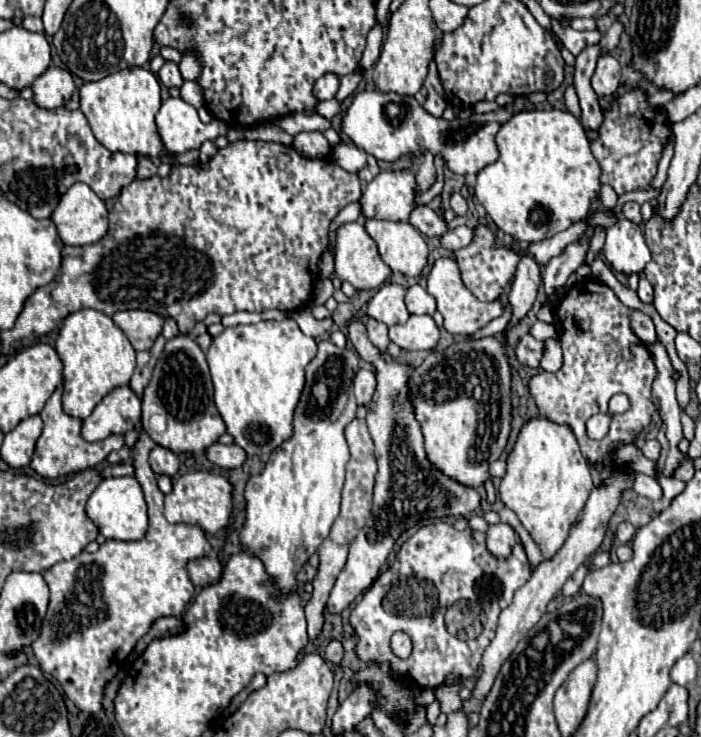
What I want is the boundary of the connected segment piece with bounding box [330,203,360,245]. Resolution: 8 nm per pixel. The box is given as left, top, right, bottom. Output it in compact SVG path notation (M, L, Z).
M352 203L348 207L344 207L338 217L334 217L334 221L330 223L330 245L334 245L334 235L336 235L336 229L344 223L350 223L350 221L356 221L360 217L360 205L358 203Z

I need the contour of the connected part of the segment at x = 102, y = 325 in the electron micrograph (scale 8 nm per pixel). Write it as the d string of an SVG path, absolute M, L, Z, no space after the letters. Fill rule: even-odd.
M80 309L64 319L56 339L56 351L64 363L62 407L64 413L78 419L86 419L112 389L128 385L136 365L134 349L126 335L108 315L96 309Z

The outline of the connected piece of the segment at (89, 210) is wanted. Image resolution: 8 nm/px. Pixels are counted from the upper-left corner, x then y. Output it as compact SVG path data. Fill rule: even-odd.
M74 183L62 195L52 221L64 245L92 245L108 231L106 205L86 183Z

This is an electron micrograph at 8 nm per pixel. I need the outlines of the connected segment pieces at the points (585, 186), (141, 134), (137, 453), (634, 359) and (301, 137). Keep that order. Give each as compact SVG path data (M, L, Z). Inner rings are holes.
M560 109L520 111L500 125L496 147L500 155L478 173L474 195L504 233L520 243L536 243L568 229L570 223L582 221L588 215L592 199L600 193L600 165L590 151L584 127L572 113Z
M134 67L110 73L102 81L86 81L80 87L80 111L86 115L94 137L110 151L146 157L164 157L162 141L156 133L154 115L160 109L160 83L148 69Z
M140 423L136 425L136 431L140 433L140 437L136 439L132 447L134 477L142 485L146 501L150 505L150 527L144 539L132 541L132 543L106 541L100 545L96 553L82 551L74 559L56 563L44 573L44 579L50 587L50 605L48 605L46 617L42 619L40 637L32 641L32 653L38 659L40 669L50 673L62 685L66 697L84 713L98 713L102 709L102 691L106 683L114 677L122 659L130 655L136 641L144 633L148 633L152 623L166 615L172 615L172 617L182 615L186 603L190 601L194 593L190 591L192 587L190 587L190 579L186 573L186 563L190 559L204 557L210 551L210 543L206 541L206 535L200 527L184 525L184 523L170 525L164 519L162 515L164 495L158 489L156 475L148 463L148 453L156 443L150 439L150 435L142 429Z
M592 277L578 281L572 289L568 289L554 311L564 363L556 373L538 373L528 381L530 395L540 415L546 415L556 423L568 423L576 433L582 455L596 467L596 471L622 467L612 461L612 453L622 445L630 445L634 437L652 421L656 411L650 391L658 371L650 351L642 345L642 341L638 341L638 337L634 337L634 331L630 329L632 311L634 309L626 307L608 285ZM614 393L626 393L632 407L626 413L612 417L608 435L594 441L586 435L584 421L596 413L606 413L608 399Z
M310 131L310 133L298 133L294 137L292 147L308 159L322 159L330 155L330 143L326 141L326 137L320 131Z

